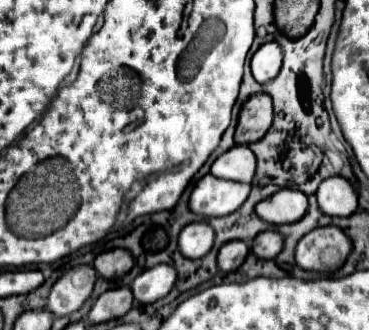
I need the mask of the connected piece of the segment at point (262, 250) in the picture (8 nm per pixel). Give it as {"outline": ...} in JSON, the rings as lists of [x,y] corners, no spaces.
{"outline":[[[265,231],[259,233],[251,245],[251,251],[259,257],[259,259],[273,259],[279,255],[279,251],[283,249],[283,237],[277,231]]]}

